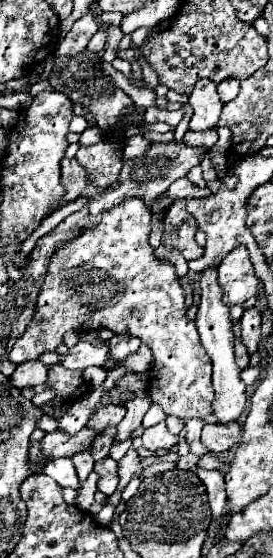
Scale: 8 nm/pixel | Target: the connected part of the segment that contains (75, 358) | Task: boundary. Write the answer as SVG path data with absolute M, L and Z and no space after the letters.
M79 341L75 347L69 349L67 355L59 357L59 363L65 365L65 369L85 369L89 365L105 365L107 361L107 347Z

